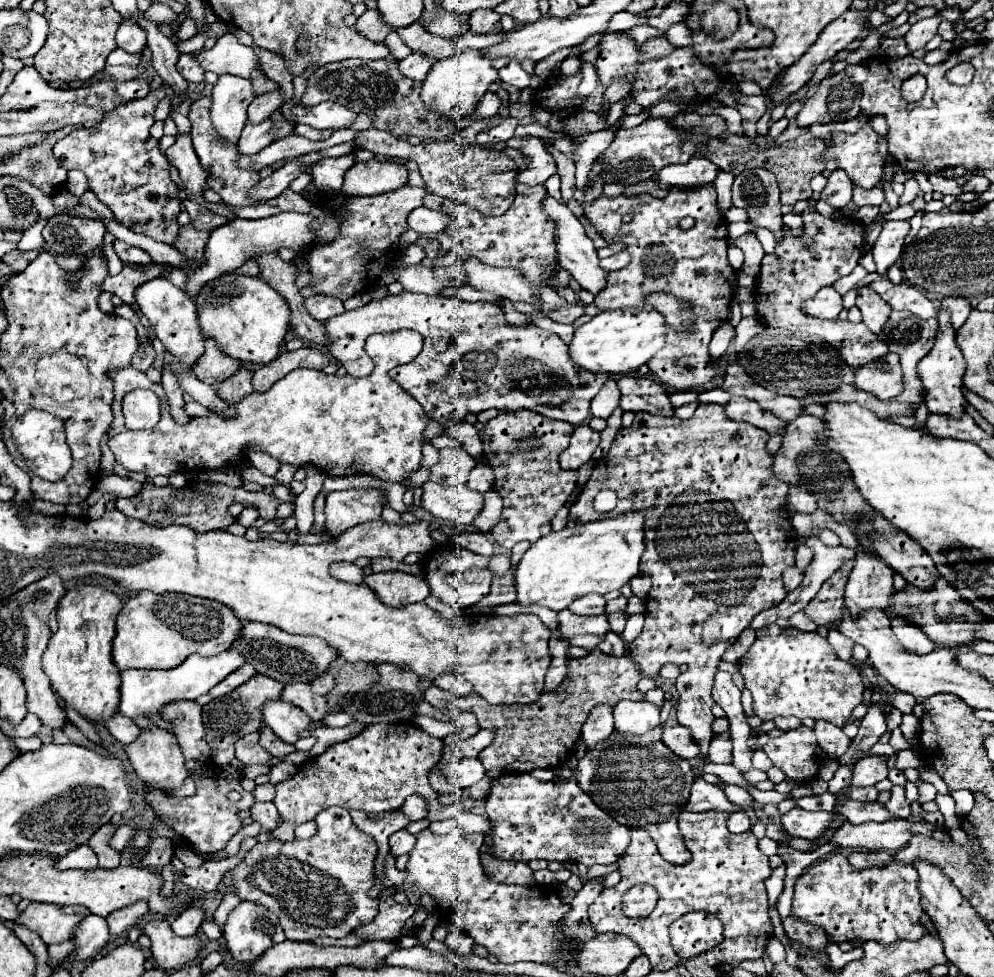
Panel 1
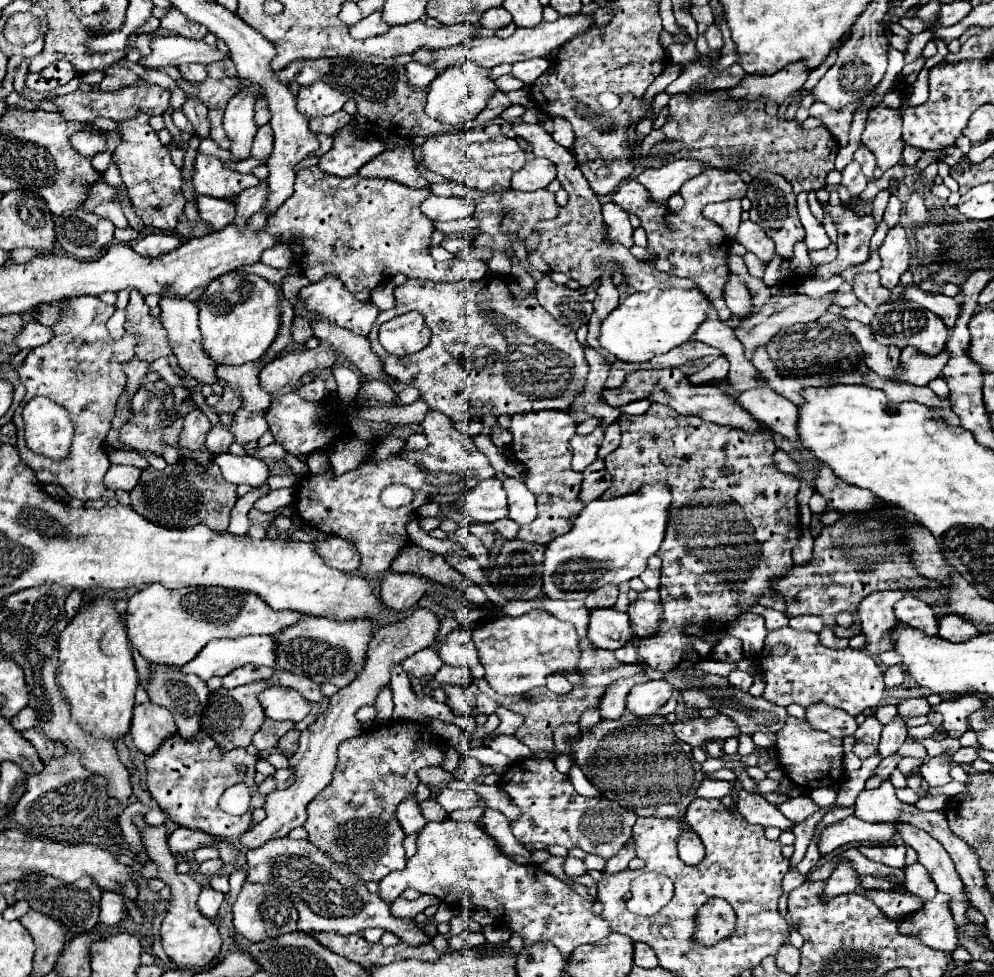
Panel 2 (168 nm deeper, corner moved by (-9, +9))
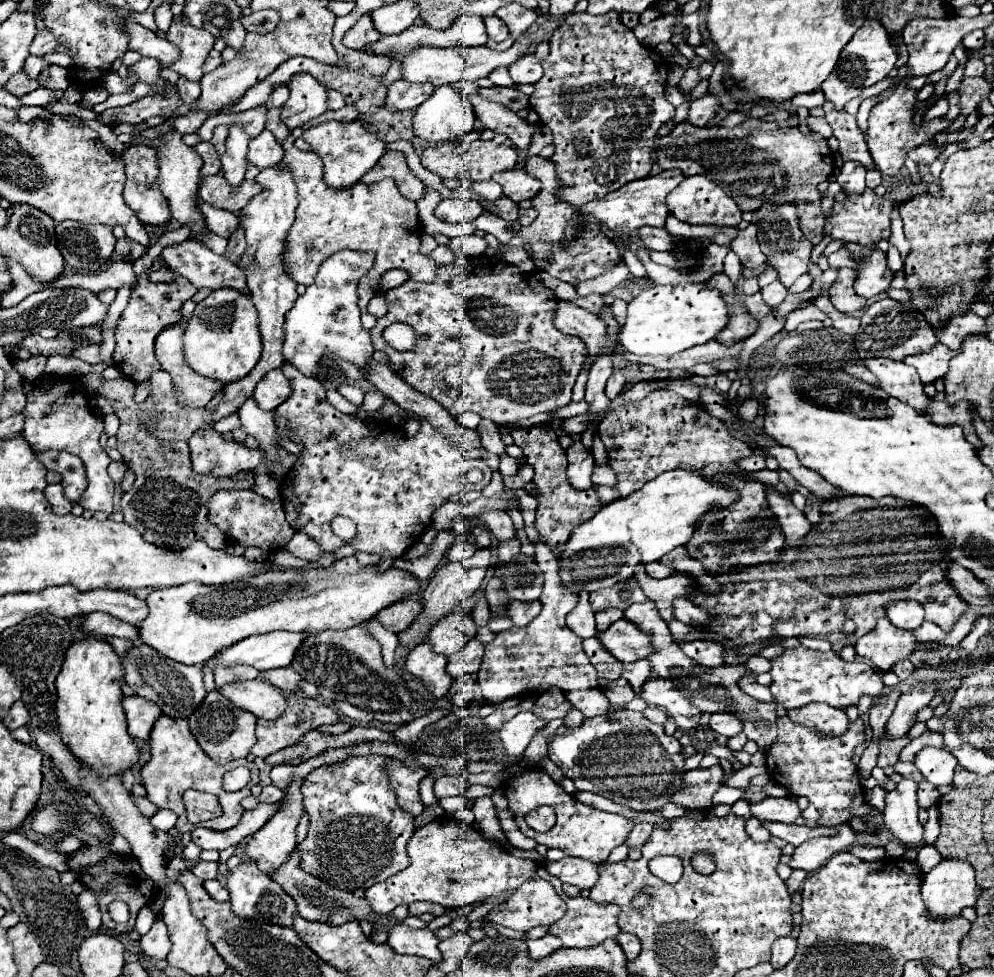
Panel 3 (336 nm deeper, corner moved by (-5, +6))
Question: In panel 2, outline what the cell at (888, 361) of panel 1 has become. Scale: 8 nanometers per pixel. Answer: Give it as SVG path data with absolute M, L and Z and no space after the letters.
M908 346L902 350L902 358L900 358L900 368L904 368L904 372L900 374L900 382L926 386L930 380L940 376L946 362L948 362L946 350L942 350L938 356L928 356Z

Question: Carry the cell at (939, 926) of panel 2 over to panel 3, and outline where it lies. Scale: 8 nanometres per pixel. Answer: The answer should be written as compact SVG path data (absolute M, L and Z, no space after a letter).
M940 861L922 881L922 897L928 907L930 917L934 919L952 919L958 917L964 907L976 905L976 881L974 867L966 861Z

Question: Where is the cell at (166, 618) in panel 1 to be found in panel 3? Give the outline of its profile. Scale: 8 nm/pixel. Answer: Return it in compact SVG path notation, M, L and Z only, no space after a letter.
M356 557L340 559L330 567L316 567L310 571L270 571L264 575L248 577L238 583L226 585L200 585L186 583L170 589L156 589L146 597L150 609L148 617L138 623L140 641L150 645L154 651L164 657L184 663L184 665L202 665L206 659L216 655L222 647L228 647L250 635L264 635L270 631L296 631L296 633L318 633L324 629L348 629L366 619L372 619L380 609L390 603L416 593L418 581L402 569L390 567L386 573L376 573L374 567L360 567Z

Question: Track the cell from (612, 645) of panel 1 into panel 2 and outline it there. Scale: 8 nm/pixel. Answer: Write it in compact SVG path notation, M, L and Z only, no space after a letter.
M628 644L628 648L620 648L614 652L616 658L622 662L622 664L634 664L634 662L640 662L642 664L642 658L638 656L638 650L634 644Z

